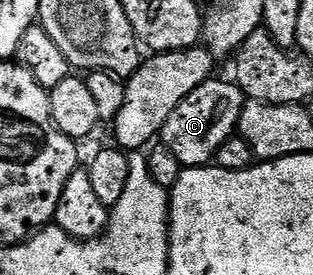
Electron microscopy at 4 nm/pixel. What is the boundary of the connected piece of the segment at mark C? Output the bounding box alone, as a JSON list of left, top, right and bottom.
[162,80,245,168]

